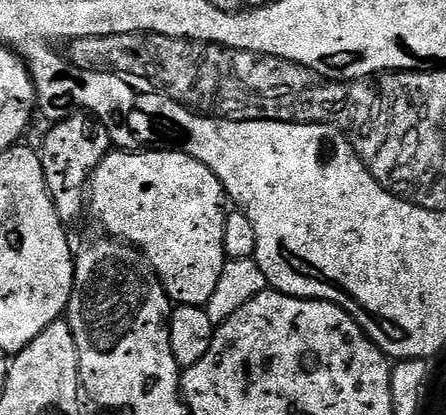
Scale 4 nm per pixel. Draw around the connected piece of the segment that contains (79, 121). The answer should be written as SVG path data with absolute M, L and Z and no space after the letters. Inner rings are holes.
M67 114L63 119L54 121L43 136L43 148L38 149L53 206L64 222L71 222L85 212L91 174L113 148L109 130L105 130L101 121L90 114L75 115L79 116Z

